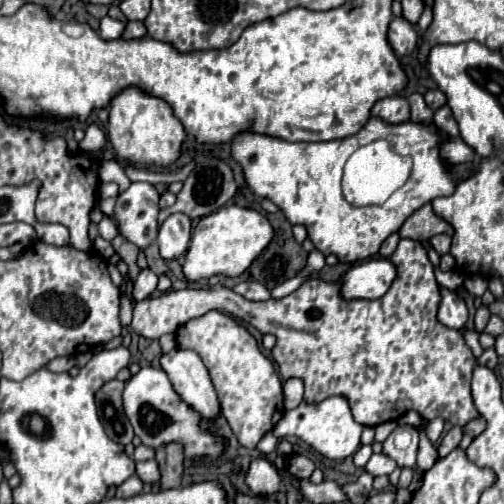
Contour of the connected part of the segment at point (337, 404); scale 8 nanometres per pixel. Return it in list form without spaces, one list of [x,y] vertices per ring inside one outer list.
[[[328,397],[320,403],[306,403],[302,401],[296,409],[286,411],[282,415],[282,419],[276,423],[274,427],[274,435],[278,439],[284,439],[288,435],[296,435],[302,441],[306,441],[308,445],[312,445],[320,455],[328,457],[328,459],[346,459],[350,455],[354,455],[360,447],[360,435],[362,435],[362,425],[354,421],[350,407],[348,407],[348,399],[346,397]]]

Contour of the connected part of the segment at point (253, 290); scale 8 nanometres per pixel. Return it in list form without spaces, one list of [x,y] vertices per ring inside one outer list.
[[[242,281],[242,283],[234,285],[234,291],[250,301],[268,301],[270,299],[270,291],[258,281]]]

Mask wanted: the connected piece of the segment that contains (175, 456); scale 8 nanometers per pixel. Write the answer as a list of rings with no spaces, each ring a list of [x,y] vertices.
[[[164,445],[156,451],[156,463],[160,467],[162,489],[172,489],[182,485],[184,473],[184,455],[180,445]]]

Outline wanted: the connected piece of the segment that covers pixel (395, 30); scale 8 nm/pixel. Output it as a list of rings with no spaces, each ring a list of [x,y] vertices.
[[[404,17],[392,19],[390,29],[388,29],[388,41],[398,57],[412,53],[418,45],[418,39],[420,39],[420,33],[410,21],[406,21]]]

